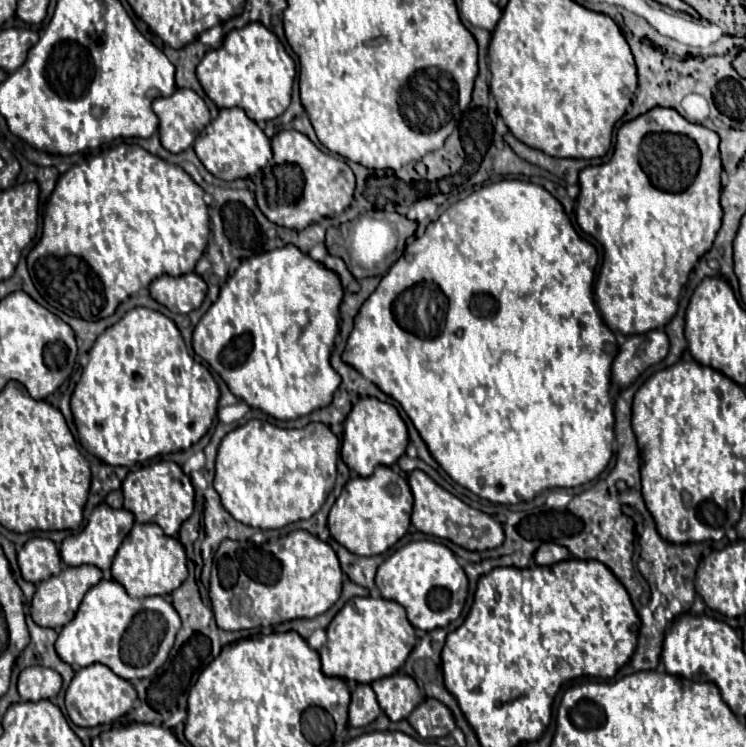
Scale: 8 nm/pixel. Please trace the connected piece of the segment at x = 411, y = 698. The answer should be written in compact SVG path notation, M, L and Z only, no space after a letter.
M404 672L380 678L372 682L372 688L378 696L380 708L392 722L408 718L408 714L424 700L416 682Z

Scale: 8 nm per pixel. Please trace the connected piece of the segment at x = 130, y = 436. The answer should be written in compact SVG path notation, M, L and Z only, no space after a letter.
M150 308L128 310L114 326L106 328L88 352L88 364L72 394L72 412L80 444L110 466L134 466L150 458L188 450L212 426L218 408L218 384L204 364L188 356L176 324Z

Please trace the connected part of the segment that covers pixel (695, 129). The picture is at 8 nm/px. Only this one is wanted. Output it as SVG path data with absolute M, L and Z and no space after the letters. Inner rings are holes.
M652 108L650 112L624 122L616 134L610 162L602 166L586 166L580 172L576 222L604 248L596 298L610 330L642 334L654 328L664 328L676 314L680 290L698 258L712 248L724 216L720 204L720 174L718 134L702 124L688 122L674 108Z

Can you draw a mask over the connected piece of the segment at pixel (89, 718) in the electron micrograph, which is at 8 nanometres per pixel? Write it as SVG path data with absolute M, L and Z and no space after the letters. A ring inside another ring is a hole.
M90 664L90 668L80 668L74 674L66 690L66 712L76 726L90 728L98 724L108 724L118 716L126 714L132 708L134 700L136 690L128 680L122 680L120 676L110 672L110 668L106 668L104 664Z

